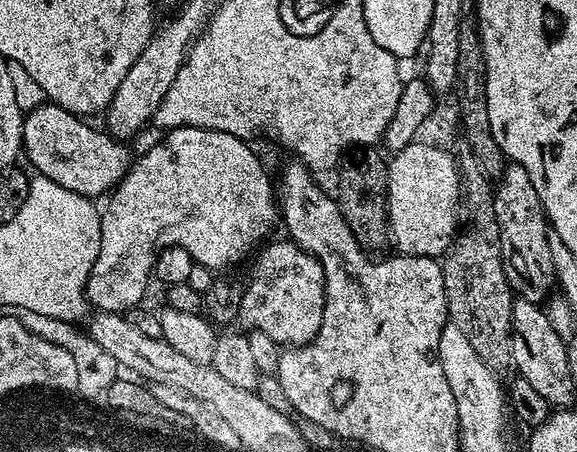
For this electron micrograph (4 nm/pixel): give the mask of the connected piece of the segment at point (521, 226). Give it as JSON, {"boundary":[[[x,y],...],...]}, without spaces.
{"boundary":[[[509,163],[498,177],[492,201],[506,278],[514,282],[515,291],[521,297],[540,298],[538,296],[543,292],[553,291],[556,288],[556,274],[554,261],[550,258],[550,221],[544,214],[538,190],[534,190],[534,182],[530,182],[530,174],[526,174],[522,166]]]}

